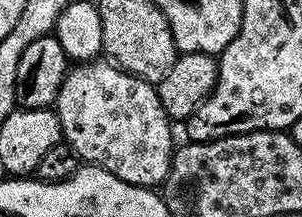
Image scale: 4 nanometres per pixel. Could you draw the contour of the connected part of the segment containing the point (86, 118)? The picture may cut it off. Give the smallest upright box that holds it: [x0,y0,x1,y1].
[54,60,174,188]

